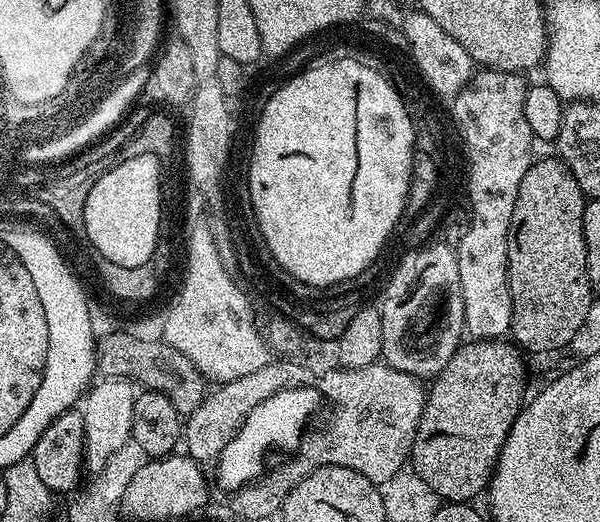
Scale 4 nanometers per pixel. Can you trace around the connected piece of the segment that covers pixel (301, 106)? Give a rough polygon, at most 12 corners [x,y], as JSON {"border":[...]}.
{"border":[[374,71],[279,84],[248,192],[275,265],[342,286],[408,205]]}

